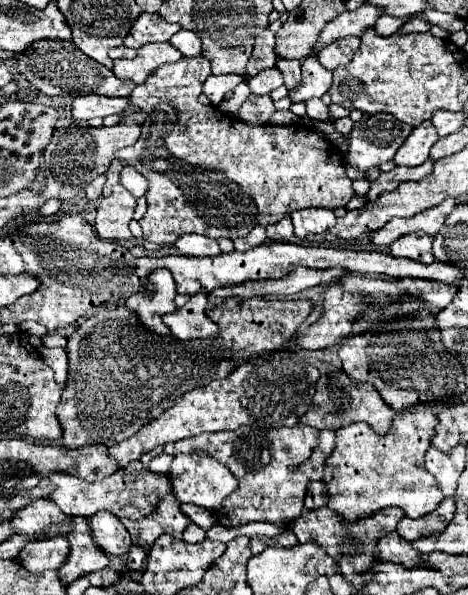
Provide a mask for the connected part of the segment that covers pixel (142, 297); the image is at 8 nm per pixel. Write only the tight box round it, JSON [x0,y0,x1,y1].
[126,270,178,336]

